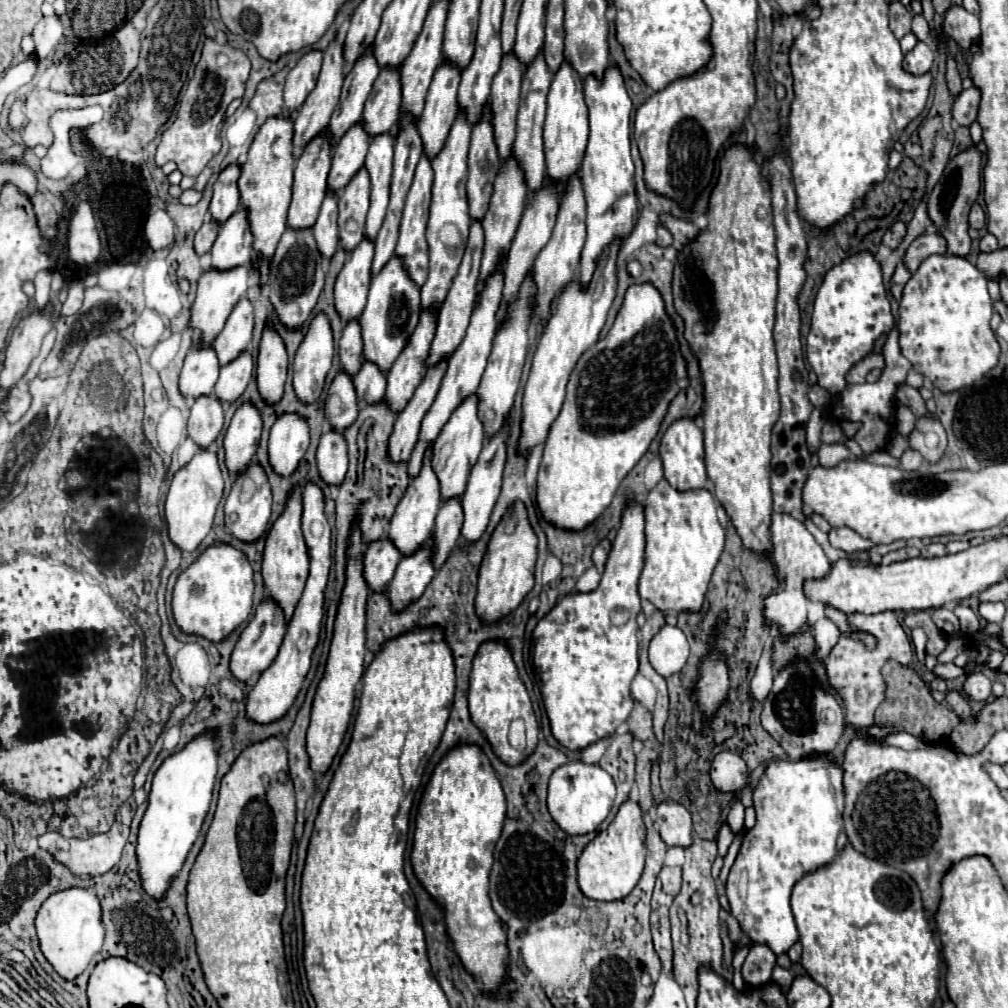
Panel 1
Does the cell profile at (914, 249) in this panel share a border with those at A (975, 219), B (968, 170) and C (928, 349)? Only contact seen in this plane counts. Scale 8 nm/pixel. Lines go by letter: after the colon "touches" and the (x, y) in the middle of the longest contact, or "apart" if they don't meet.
A: apart
B: touches (942, 238)
C: touches (926, 258)

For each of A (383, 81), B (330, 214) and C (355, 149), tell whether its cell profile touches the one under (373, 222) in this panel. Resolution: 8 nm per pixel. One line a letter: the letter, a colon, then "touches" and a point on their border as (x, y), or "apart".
A: touches (383, 132)
B: apart
C: touches (367, 150)

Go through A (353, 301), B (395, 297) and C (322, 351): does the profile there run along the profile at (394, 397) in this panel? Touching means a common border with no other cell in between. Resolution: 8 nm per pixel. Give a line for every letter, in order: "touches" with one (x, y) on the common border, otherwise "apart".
A: apart
B: touches (406, 341)
C: apart

